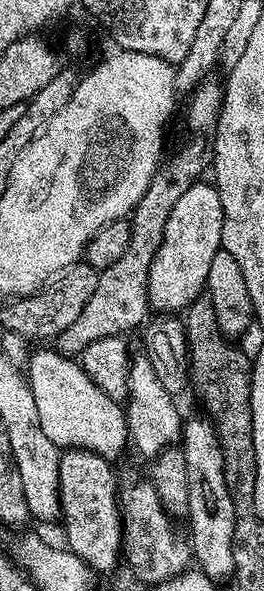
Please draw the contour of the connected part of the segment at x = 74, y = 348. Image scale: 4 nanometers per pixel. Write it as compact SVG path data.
M214 76L203 78L193 90L189 91L187 98L190 99L186 102L186 130L190 135L187 136L186 143L175 154L167 153L158 163L158 171L154 173L148 184L148 192L144 192L144 196L140 196L133 214L129 215L132 240L128 240L128 249L124 251L124 256L120 256L120 260L116 260L116 264L112 264L112 268L99 273L96 280L96 292L92 292L88 304L84 304L80 316L76 316L76 321L68 324L68 328L64 328L64 332L58 334L56 348L61 354L81 355L82 350L88 348L88 344L92 344L96 340L104 340L108 336L129 335L129 330L136 329L138 325L139 329L147 321L148 315L151 313L148 276L152 268L152 260L160 248L160 240L164 240L164 224L168 224L168 215L172 213L172 208L176 208L176 200L180 200L180 196L184 196L184 192L188 192L188 188L192 188L192 184L203 177L202 169L205 166L207 169L208 147L211 145L212 132L216 128L218 117L222 111L223 93L223 83L219 79L217 82Z

